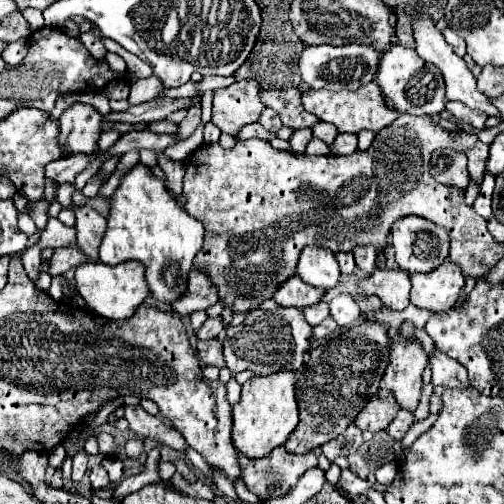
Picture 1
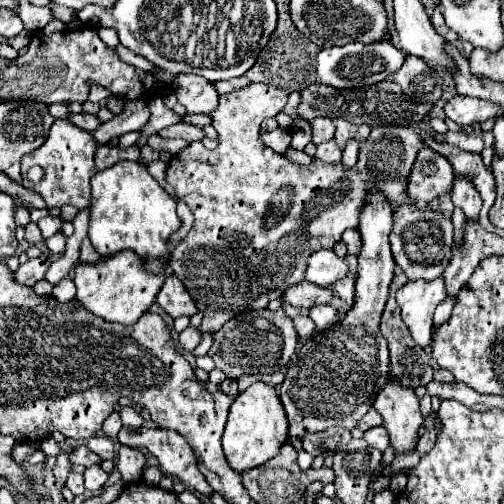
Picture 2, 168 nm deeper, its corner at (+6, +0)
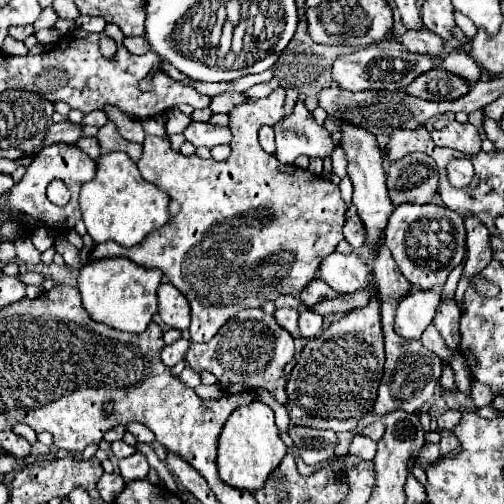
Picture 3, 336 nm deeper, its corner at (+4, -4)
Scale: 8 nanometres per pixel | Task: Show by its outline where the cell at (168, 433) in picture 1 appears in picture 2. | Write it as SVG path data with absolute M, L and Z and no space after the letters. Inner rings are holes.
M122 427L120 433L118 433L118 439L120 439L122 445L150 451L150 453L160 461L164 473L176 475L182 483L194 487L196 491L200 491L200 493L204 493L204 495L212 495L212 487L208 487L204 475L200 475L200 471L198 471L198 463L196 463L196 457L194 457L194 453L192 453L192 449L188 447L186 439L184 439L180 433L176 433L176 431L168 431L168 429L148 429L148 427L132 429L132 427Z

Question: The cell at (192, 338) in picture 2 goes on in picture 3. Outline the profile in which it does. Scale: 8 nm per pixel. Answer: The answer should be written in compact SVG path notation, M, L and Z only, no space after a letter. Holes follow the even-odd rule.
M178 339L178 341L174 341L172 345L166 345L166 347L162 349L162 353L160 353L160 361L162 361L166 367L174 367L178 361L184 359L188 345L190 345L190 341L186 341L186 339Z

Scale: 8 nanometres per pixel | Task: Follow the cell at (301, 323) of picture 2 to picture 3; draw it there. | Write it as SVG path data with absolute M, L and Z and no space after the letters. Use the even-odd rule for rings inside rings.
M282 307L274 311L276 323L280 323L294 339L298 339L298 311L290 307Z

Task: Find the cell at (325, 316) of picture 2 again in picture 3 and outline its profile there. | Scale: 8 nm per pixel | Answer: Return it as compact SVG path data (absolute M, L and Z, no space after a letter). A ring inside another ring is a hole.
M300 311L298 327L300 327L300 335L304 339L314 339L322 331L322 315L318 315L314 311Z

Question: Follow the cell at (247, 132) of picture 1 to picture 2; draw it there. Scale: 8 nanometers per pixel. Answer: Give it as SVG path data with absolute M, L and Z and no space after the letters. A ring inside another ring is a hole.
M274 129L270 133L262 133L260 139L274 149L276 153L284 153L290 147L290 131L282 131L282 129Z

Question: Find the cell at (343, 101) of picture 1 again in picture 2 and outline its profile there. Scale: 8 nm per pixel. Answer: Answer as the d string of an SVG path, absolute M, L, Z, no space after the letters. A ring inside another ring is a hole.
M334 119L334 125L336 125L336 135L334 135L334 141L344 147L348 139L368 139L372 127L370 125L356 125L356 123L350 123L346 119Z

